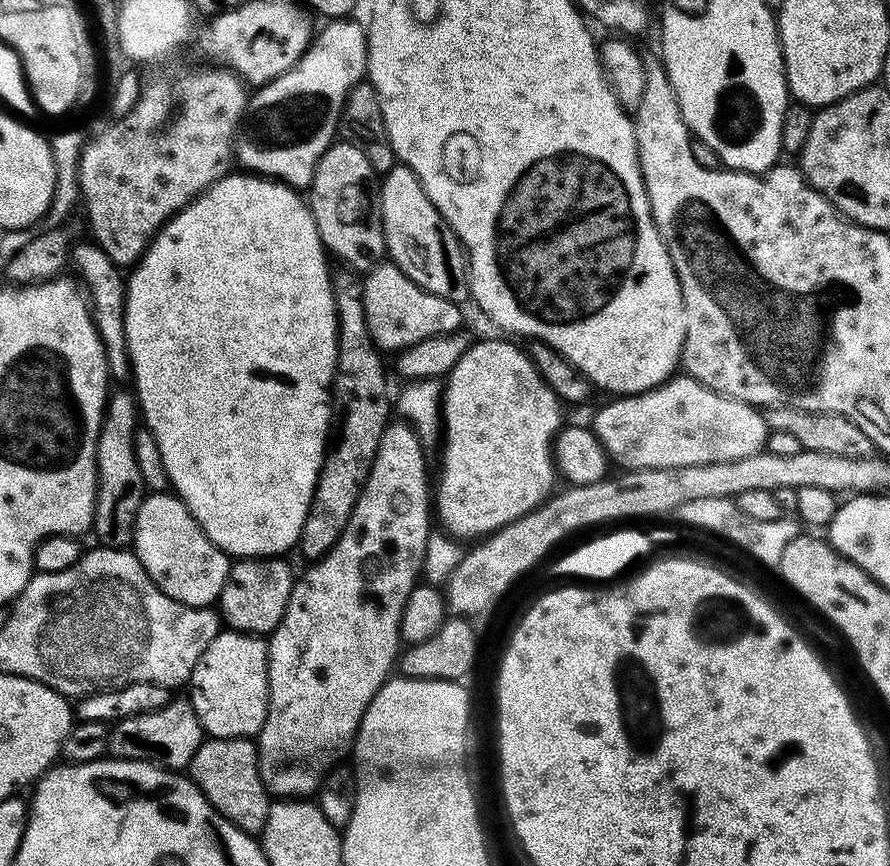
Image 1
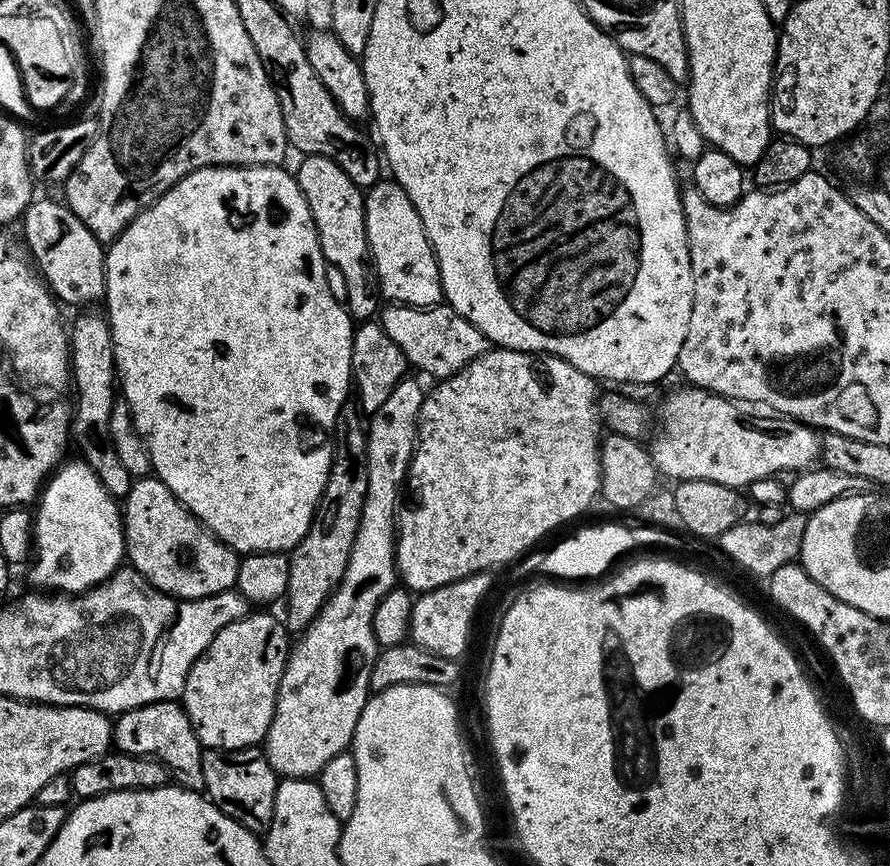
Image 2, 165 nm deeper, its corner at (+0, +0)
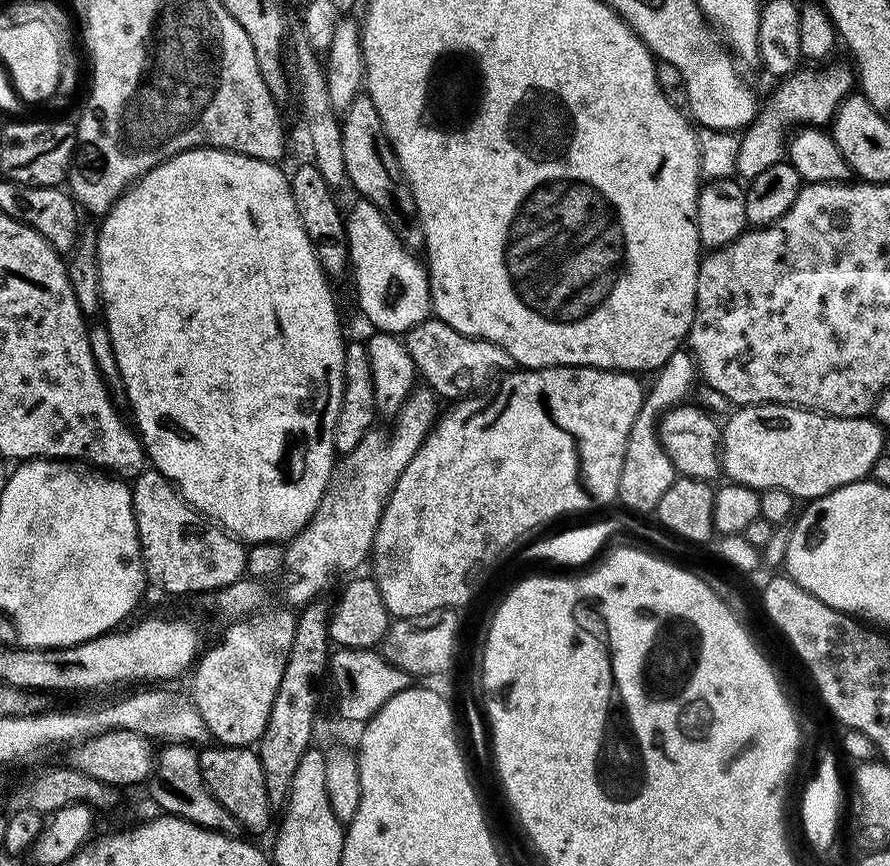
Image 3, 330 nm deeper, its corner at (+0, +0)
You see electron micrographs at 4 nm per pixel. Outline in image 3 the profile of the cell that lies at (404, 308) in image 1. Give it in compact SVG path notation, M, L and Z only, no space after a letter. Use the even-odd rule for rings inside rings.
M435 318L423 320L409 332L403 333L402 339L406 350L410 350L410 358L414 358L419 379L431 388L437 397L444 399L445 396L448 402L471 397L471 392L478 391L483 384L491 385L501 374L507 374L514 368L510 354L506 354L500 344L482 340L478 336L458 334L454 326L446 326L446 322Z

